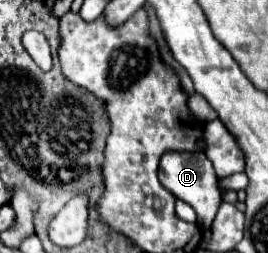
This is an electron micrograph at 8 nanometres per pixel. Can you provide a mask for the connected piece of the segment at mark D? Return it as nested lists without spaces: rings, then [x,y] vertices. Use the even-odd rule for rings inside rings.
[[[177,151],[163,153],[159,163],[159,181],[177,199],[187,201],[195,209],[201,227],[211,227],[211,221],[221,203],[221,191],[217,189],[217,175],[205,153],[177,153]]]

